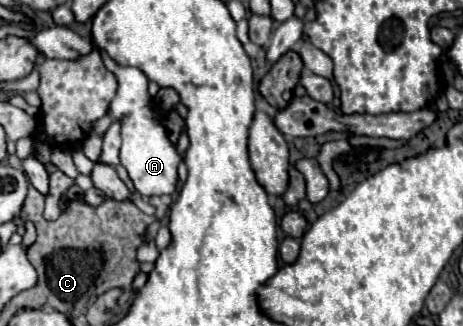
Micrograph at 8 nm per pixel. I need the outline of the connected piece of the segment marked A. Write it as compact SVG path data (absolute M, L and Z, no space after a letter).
M104 56L104 64L110 72L114 72L117 80L116 98L110 102L108 114L112 118L120 118L122 122L122 148L120 148L120 164L128 170L134 188L142 196L162 196L174 194L178 182L178 164L182 156L176 152L174 144L168 140L166 128L160 122L158 112L152 108L148 96L148 78L144 72L132 66L118 66L108 62Z

